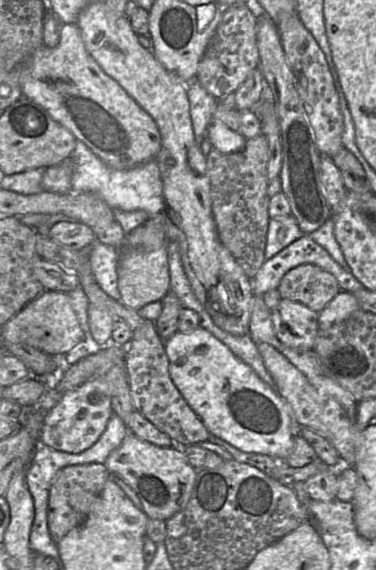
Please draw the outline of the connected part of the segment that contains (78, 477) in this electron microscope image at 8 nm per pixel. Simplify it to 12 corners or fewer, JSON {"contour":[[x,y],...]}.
{"contour":[[69,465],[52,480],[48,529],[57,544],[80,526],[110,473]]}

